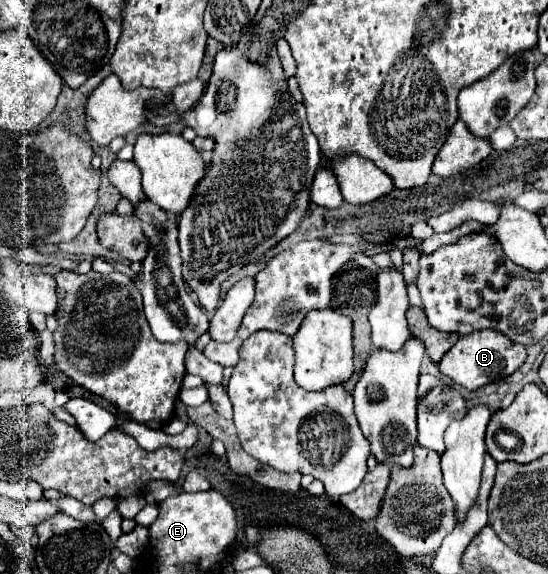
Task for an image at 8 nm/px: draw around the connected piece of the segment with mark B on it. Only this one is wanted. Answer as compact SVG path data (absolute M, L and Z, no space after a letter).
M476 330L472 334L460 336L458 342L446 352L438 368L444 376L452 378L456 384L474 392L486 384L508 378L524 364L524 360L526 360L526 346L514 344L512 340L508 340L504 334L496 330Z

